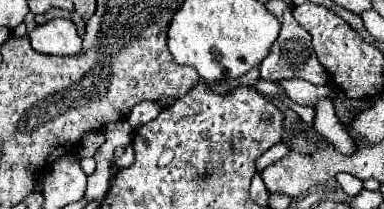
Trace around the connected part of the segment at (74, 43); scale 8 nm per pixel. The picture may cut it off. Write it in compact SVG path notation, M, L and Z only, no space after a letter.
M51 19L29 33L31 47L43 55L77 55L81 37L69 19Z

